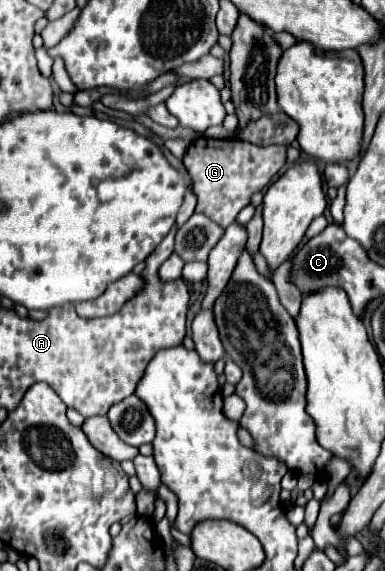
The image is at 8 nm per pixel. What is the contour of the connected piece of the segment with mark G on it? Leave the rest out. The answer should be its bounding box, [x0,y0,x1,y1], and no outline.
[183,138,287,228]

